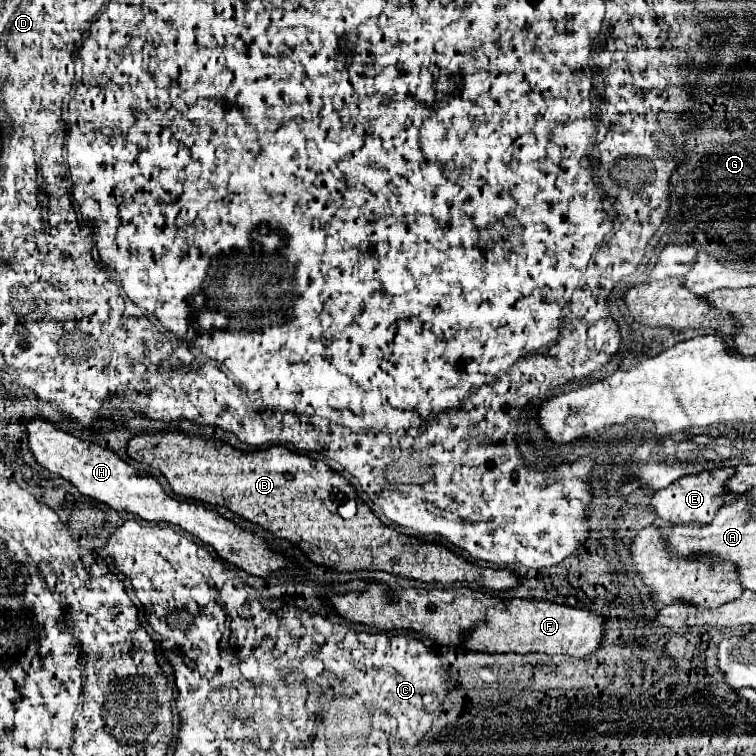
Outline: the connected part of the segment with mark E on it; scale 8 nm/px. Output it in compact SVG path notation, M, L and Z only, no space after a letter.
M731 467L727 469L713 469L713 471L701 471L695 475L685 475L671 483L671 487L665 487L661 491L655 491L651 495L651 507L655 513L663 519L671 521L685 521L685 523L707 523L713 521L717 509L719 509L719 497L725 493L725 481L733 475L735 471Z

